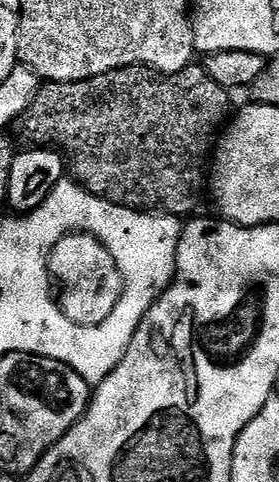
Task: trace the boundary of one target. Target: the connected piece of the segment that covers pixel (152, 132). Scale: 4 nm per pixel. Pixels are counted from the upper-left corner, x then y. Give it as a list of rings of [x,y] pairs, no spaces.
[[[141,66],[117,68],[87,80],[73,80],[63,84],[43,83],[38,89],[36,98],[32,98],[32,106],[28,106],[28,110],[18,121],[16,128],[17,131],[22,131],[22,136],[27,140],[25,142],[27,145],[35,148],[53,148],[61,152],[68,161],[69,175],[74,183],[79,184],[85,192],[91,192],[93,196],[118,204],[121,208],[132,208],[164,216],[186,218],[193,213],[190,211],[197,206],[198,195],[204,192],[204,181],[208,176],[208,161],[211,159],[212,149],[215,147],[216,141],[231,115],[230,96],[231,93],[222,88],[220,82],[212,82],[212,78],[207,74],[205,67],[202,66],[198,66],[198,68],[197,66],[191,66],[172,73],[157,72],[155,68]]]

